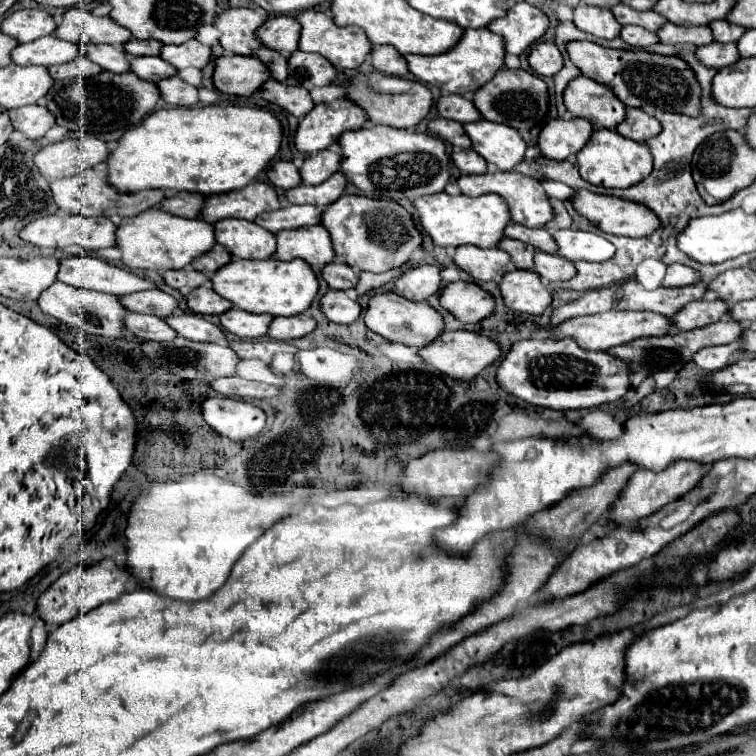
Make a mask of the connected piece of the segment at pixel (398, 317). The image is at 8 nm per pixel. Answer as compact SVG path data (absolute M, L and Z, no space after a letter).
M396 293L374 295L368 301L364 321L366 321L368 329L382 335L384 339L394 341L394 343L412 345L412 347L424 347L424 345L432 343L436 339L436 335L440 335L442 329L444 329L442 315L438 311L434 311L426 301L414 303L414 301L408 301L408 299L404 299L404 297L396 295Z

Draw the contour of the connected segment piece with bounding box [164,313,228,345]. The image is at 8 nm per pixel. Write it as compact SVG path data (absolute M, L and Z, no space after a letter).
M184 313L184 315L170 315L164 319L168 327L172 327L178 335L192 341L212 341L212 343L228 343L224 331L200 315Z

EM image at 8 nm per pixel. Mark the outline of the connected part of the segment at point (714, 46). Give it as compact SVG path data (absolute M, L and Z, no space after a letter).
M708 43L696 49L696 57L700 59L700 63L704 63L704 67L714 67L714 69L728 67L736 63L736 59L740 59L734 43Z

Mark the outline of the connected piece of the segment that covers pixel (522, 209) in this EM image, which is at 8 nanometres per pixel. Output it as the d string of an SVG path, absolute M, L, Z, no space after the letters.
M494 171L494 173L482 173L482 175L460 175L460 179L456 183L458 183L462 195L468 195L468 197L480 197L484 193L500 195L510 209L512 221L520 223L524 227L544 227L554 217L552 205L542 189L542 183L528 175L510 173L510 171Z

